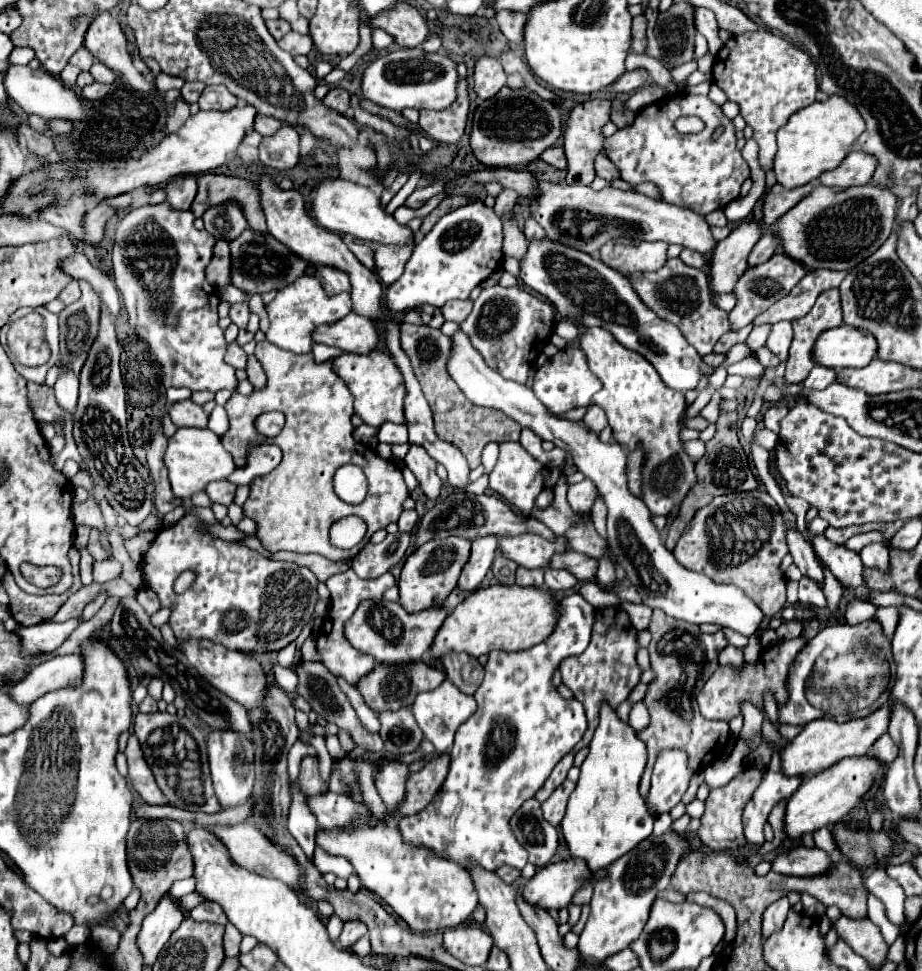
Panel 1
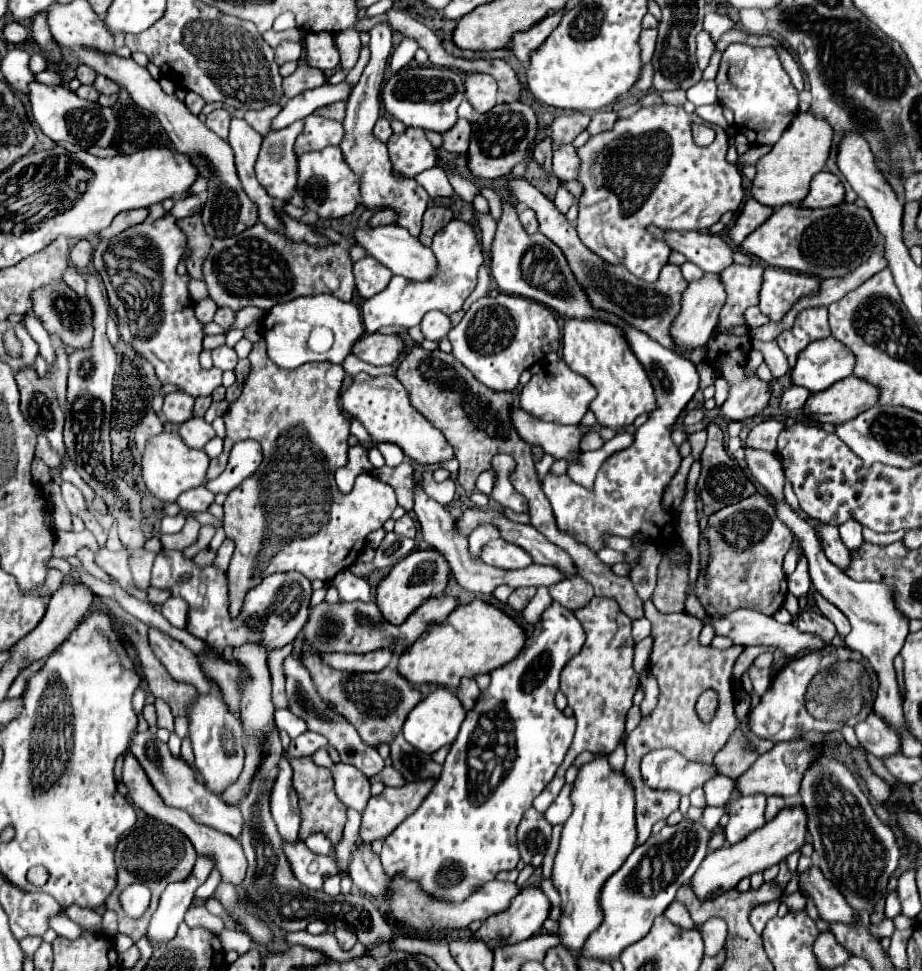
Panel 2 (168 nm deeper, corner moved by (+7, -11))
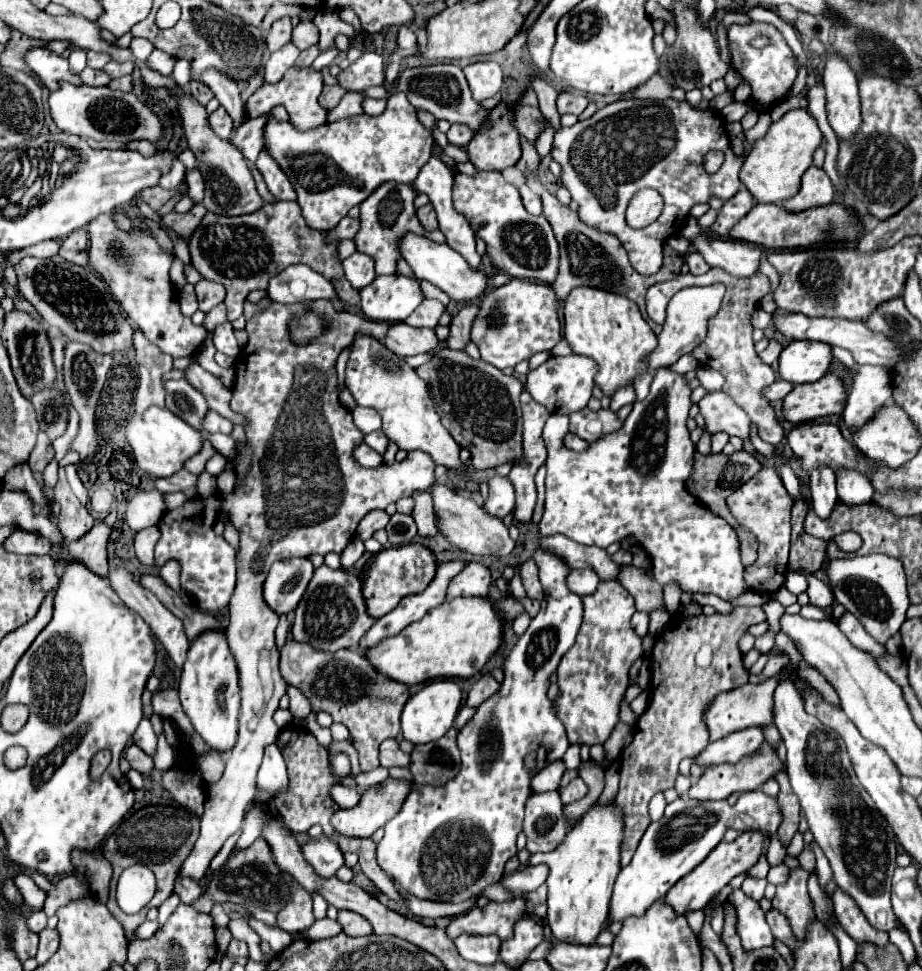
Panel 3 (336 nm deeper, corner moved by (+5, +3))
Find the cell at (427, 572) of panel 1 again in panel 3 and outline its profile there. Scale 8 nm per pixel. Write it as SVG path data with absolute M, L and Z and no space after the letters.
M408 544L400 548L382 548L374 558L366 564L364 582L362 582L362 594L366 600L366 610L374 618L382 618L388 612L392 612L398 602L408 594L422 592L436 574L436 558L434 554L420 546L420 544Z

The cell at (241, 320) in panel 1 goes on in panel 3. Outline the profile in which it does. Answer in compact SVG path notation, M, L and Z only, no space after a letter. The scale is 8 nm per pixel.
M200 280L194 286L194 290L196 290L196 298L198 298L202 312L210 312L216 304L224 302L224 296L226 296L226 290L222 284L208 282L208 280Z

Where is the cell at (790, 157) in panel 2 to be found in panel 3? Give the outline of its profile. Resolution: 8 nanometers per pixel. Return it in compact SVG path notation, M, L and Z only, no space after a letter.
M790 110L778 122L772 122L768 134L754 142L752 150L744 158L740 182L748 188L760 204L780 204L786 198L798 194L802 174L812 166L812 154L822 142L822 132L814 120L814 116L804 110Z

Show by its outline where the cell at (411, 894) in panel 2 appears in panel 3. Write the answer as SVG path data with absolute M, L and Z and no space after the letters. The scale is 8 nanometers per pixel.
M538 864L538 866L530 866L530 868L522 868L522 872L514 872L508 874L500 880L500 884L504 884L510 892L514 892L516 896L520 896L522 892L532 892L538 886L542 886L546 882L548 876L548 868L546 864Z

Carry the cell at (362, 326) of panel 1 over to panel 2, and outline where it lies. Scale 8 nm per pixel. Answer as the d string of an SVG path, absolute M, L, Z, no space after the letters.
M366 334L362 338L356 340L356 344L352 346L352 354L358 356L360 360L380 366L380 364L394 364L400 360L400 354L404 352L404 342L392 334L392 336L384 336L384 334Z

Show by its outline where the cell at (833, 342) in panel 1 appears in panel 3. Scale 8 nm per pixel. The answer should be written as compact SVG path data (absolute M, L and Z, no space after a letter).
M796 340L790 342L778 358L778 374L790 384L806 384L820 380L832 362L828 344Z

